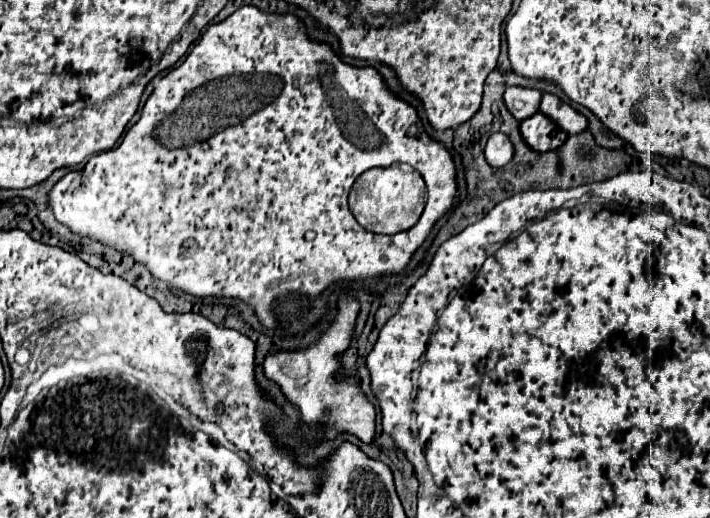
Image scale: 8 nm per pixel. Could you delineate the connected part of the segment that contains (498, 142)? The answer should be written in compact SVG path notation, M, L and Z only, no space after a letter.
M503 132L491 134L491 138L487 140L487 146L485 146L487 162L495 168L501 168L501 166L509 164L513 156L515 156L515 148L513 148L509 136Z

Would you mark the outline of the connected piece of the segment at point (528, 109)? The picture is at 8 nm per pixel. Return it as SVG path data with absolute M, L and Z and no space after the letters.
M511 86L511 88L505 90L503 98L505 98L505 104L507 104L509 112L517 120L525 120L525 118L533 116L535 112L539 112L541 90L537 90L537 88L523 88L523 86Z

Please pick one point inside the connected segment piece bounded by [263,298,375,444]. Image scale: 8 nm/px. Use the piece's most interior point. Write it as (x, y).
(307, 378)

